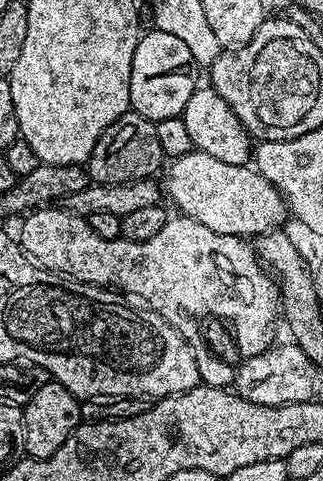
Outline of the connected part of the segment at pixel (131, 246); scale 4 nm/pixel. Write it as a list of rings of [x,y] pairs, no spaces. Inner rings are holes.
[[[37,207],[20,223],[18,244],[37,265],[73,281],[111,287],[121,294],[133,293],[141,297],[145,301],[143,304],[178,330],[193,349],[200,381],[205,385],[231,386],[241,361],[265,353],[274,344],[272,336],[276,333],[276,321],[278,325],[282,313],[280,287],[256,256],[251,240],[234,235],[218,235],[218,231],[210,231],[210,227],[202,227],[202,223],[183,215],[169,216],[166,227],[162,227],[154,239],[145,241],[102,239],[90,227],[87,217],[80,217],[66,207]]]

